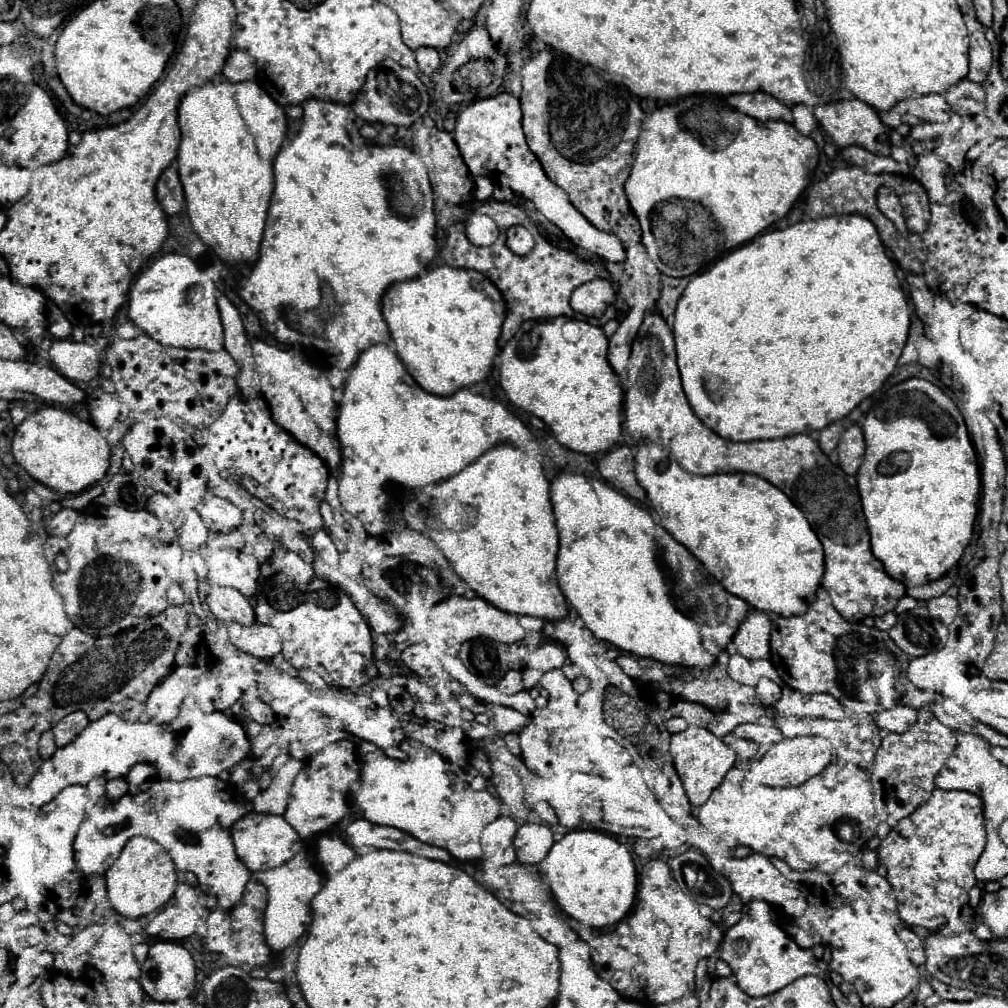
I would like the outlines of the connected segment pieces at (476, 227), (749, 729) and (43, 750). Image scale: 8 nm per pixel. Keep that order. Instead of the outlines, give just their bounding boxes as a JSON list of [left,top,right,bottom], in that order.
[[466,212,496,246],[734,724,782,746],[40,730,56,758]]

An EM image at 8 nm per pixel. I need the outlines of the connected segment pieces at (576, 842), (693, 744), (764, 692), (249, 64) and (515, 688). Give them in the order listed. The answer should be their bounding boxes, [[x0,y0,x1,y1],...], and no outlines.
[[546,830,639,929],[670,726,738,806],[756,678,780,708],[222,48,254,82],[498,670,524,694]]

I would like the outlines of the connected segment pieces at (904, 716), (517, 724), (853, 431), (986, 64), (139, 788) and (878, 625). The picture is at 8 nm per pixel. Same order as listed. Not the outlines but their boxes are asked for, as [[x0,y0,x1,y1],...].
[[876,704,916,734],[494,708,528,734],[838,424,864,474],[966,16,990,82],[126,764,156,792],[874,612,894,632]]

